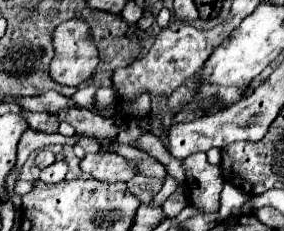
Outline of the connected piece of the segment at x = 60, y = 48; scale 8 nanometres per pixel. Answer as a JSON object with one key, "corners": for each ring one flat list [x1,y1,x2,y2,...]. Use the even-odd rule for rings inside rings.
{"corners":[[70,19,58,25,52,33,52,45,54,59,50,63,50,77,60,85,82,85,98,65,90,27,82,19]]}

